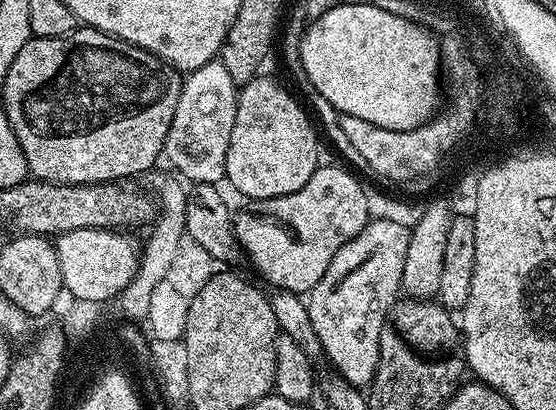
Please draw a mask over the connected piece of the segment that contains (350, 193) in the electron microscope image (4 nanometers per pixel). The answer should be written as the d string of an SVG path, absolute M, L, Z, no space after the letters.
M320 165L315 168L313 177L309 177L309 181L305 181L305 185L301 185L301 189L297 189L293 193L288 195L282 195L281 197L273 197L272 199L261 199L254 204L255 207L252 211L243 211L234 216L233 227L237 232L237 239L240 244L247 243L247 255L251 258L251 263L255 266L255 271L264 279L264 284L272 283L272 288L281 291L291 291L294 295L303 295L304 293L310 293L312 289L317 285L317 281L321 281L321 277L325 277L325 269L329 269L329 261L333 261L333 257L337 253L337 249L341 249L341 245L348 243L353 237L357 237L357 233L361 233L363 228L364 217L364 204L369 200L369 195L363 192L362 187L358 181L350 175L352 172L338 166L335 171L331 171L327 165Z

